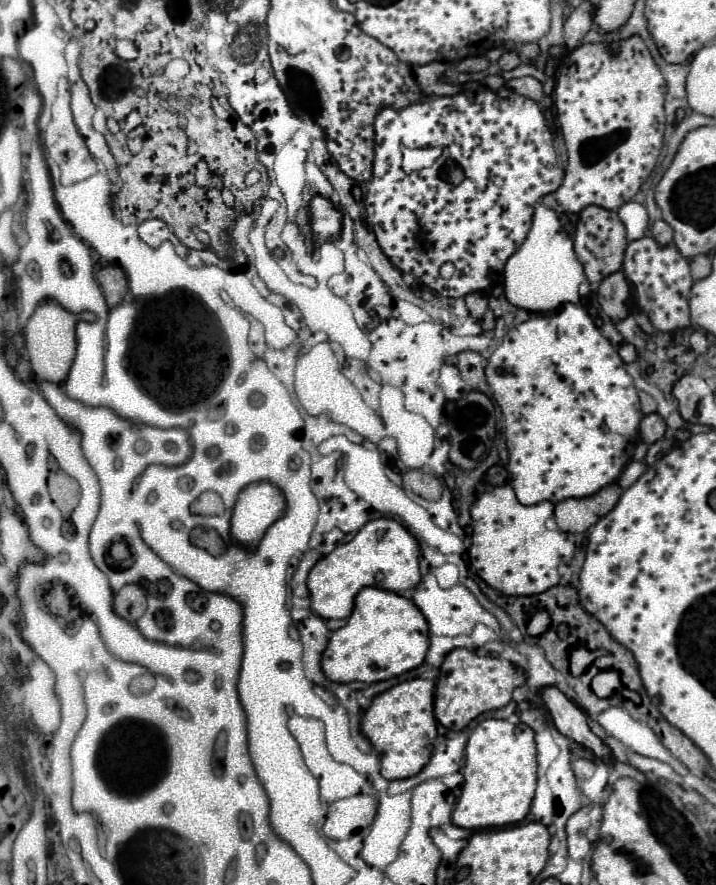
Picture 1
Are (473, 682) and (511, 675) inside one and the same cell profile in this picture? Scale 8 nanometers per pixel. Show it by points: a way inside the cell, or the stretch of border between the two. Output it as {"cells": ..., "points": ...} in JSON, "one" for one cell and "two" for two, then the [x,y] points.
{"cells":"one","points":[[486,676]]}

